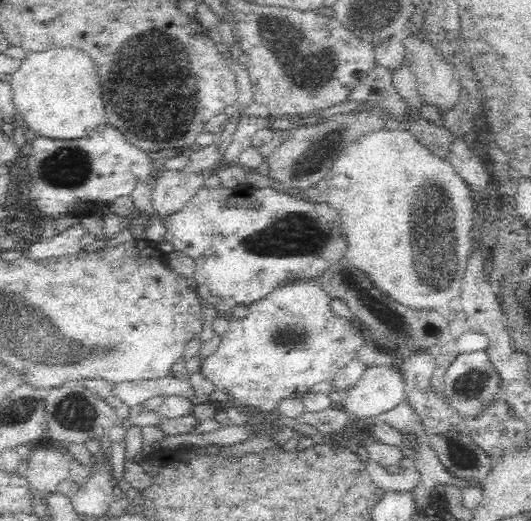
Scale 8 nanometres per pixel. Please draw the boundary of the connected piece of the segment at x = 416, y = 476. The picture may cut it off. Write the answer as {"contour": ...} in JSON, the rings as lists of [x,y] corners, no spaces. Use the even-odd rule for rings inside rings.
{"contour":[[[371,459],[364,462],[367,472],[381,492],[409,492],[419,484],[421,471],[417,467],[401,467],[399,472],[389,474],[385,467],[375,464]]]}

